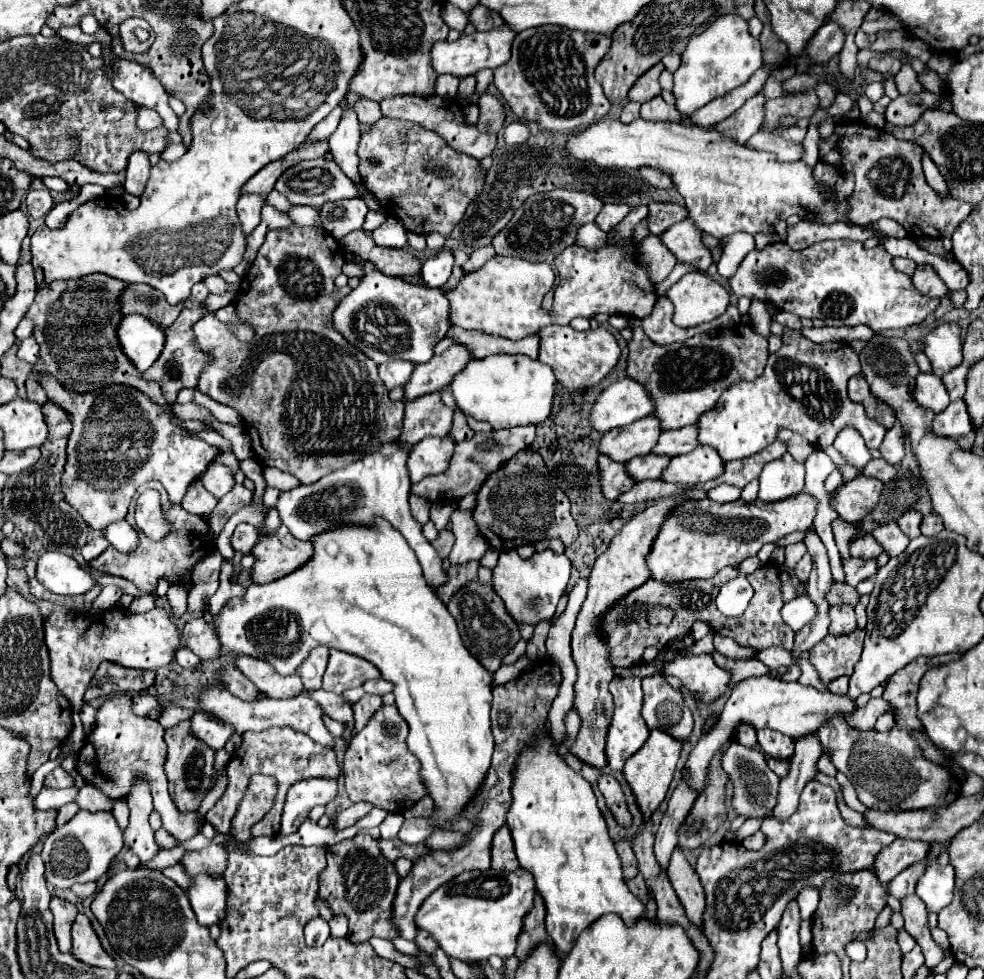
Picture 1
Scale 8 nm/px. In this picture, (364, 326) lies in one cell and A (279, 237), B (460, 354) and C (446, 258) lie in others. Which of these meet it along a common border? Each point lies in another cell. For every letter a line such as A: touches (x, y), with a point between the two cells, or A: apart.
A: touches (344, 336)
B: touches (425, 362)
C: touches (431, 288)

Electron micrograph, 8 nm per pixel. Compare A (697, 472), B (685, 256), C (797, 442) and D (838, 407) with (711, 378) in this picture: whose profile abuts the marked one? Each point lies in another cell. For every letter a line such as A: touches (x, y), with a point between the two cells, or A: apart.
A: apart
B: apart
C: apart
D: touches (732, 384)

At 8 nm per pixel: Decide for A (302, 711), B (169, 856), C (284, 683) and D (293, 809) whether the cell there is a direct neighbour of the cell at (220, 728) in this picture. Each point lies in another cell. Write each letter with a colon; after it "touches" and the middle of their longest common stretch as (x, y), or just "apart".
A: touches (219, 719)
B: apart
C: apart
D: apart

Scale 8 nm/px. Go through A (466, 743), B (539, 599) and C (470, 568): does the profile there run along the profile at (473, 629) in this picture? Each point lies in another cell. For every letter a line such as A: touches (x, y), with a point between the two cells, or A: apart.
A: touches (463, 643)
B: touches (503, 604)
C: touches (460, 588)

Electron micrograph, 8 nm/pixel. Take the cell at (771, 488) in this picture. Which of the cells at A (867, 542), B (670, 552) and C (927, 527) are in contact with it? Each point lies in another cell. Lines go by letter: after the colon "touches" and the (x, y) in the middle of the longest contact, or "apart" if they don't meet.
A: apart
B: touches (779, 500)
C: apart

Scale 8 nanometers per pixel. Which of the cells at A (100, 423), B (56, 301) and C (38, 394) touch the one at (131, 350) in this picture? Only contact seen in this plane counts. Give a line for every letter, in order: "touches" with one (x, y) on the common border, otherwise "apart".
A: apart
B: touches (123, 349)
C: apart

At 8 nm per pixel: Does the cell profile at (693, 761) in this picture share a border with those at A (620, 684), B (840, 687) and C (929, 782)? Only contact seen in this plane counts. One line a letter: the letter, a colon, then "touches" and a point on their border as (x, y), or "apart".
A: apart
B: touches (834, 693)
C: touches (831, 721)

